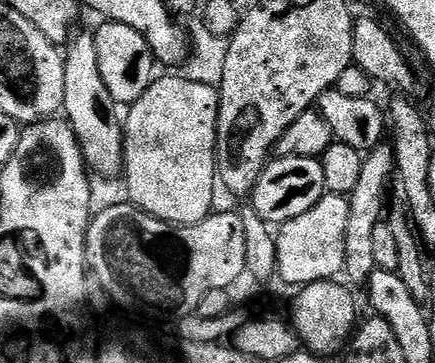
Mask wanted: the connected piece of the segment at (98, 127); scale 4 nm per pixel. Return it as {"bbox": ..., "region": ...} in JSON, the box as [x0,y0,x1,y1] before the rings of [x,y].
{"bbox":[63,35,124,176],"region":[[[95,35],[80,36],[76,41],[71,41],[72,49],[67,49],[64,57],[64,69],[66,70],[66,90],[64,91],[63,115],[80,143],[80,149],[84,155],[84,162],[93,173],[100,176],[121,175],[124,167],[124,121],[122,106],[106,90],[106,82],[102,82],[102,70],[98,70],[98,50],[96,49]]]}

